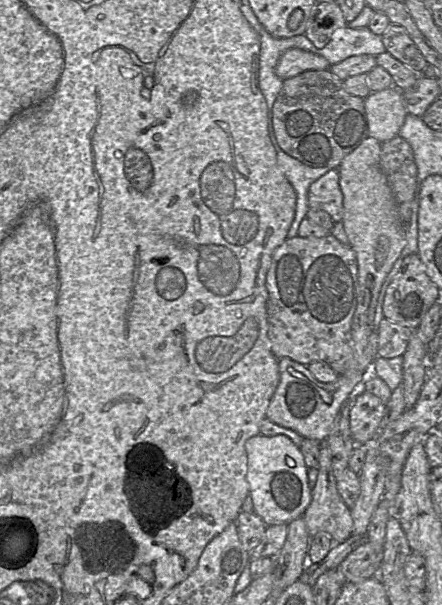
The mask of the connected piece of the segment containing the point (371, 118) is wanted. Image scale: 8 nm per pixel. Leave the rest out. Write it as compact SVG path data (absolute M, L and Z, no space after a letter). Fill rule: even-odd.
M393 85L385 90L371 92L364 99L364 105L369 136L381 143L398 136L408 114L401 90Z

